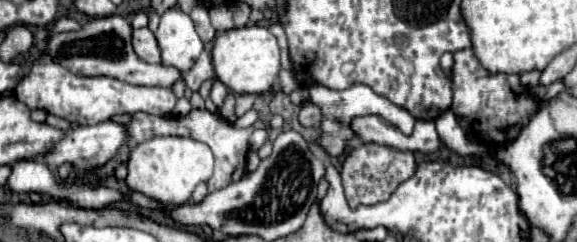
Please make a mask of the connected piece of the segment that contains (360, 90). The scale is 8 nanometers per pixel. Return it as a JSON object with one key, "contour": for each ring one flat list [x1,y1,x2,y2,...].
{"contour":[[307,84,307,90,309,90,309,96,311,96,311,102,317,104,323,112,323,122,321,122,321,138,319,138,319,144,323,150,327,150,331,156,339,156,345,152,347,148,347,142,353,138,353,132,349,130,349,122,351,118,355,116,365,116,365,114,377,114,377,116,383,116,387,122,395,124,405,136,409,136,413,132,413,116,407,114,403,108,391,104,389,100,381,98,379,94,375,94,369,86,361,86,361,84,353,84,351,88,347,90,331,90,331,88,325,88,323,84]]}

